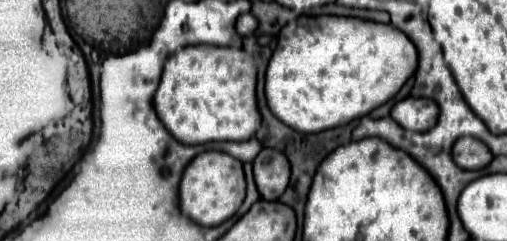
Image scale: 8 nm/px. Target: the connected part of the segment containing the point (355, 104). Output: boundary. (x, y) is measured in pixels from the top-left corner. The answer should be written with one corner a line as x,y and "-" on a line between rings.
300,16
288,22
278,36
278,46
266,70
266,100
270,110
290,128
318,132
348,124
386,104
418,68
414,42
396,26
352,16

